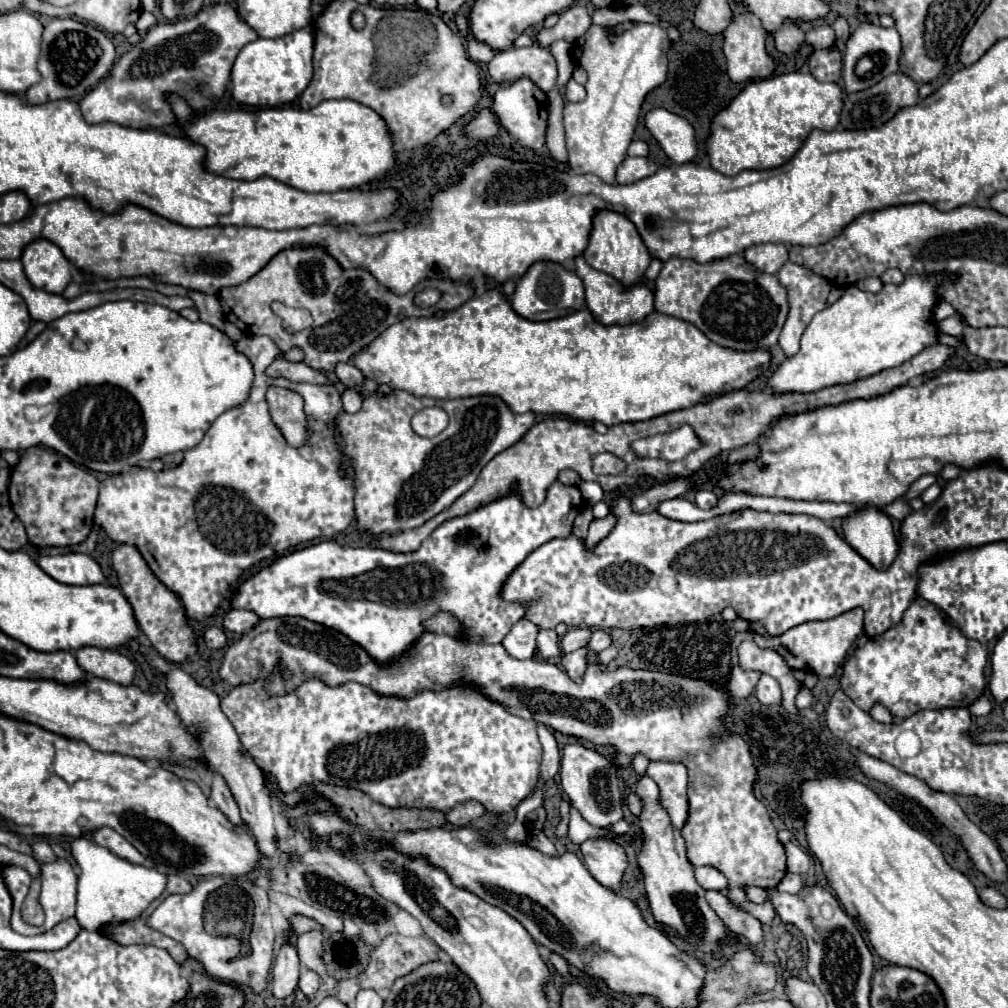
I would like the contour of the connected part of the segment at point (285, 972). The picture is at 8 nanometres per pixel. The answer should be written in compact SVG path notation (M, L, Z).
M286 940L274 958L272 966L272 988L276 998L288 998L294 994L300 978L300 958L298 950Z

